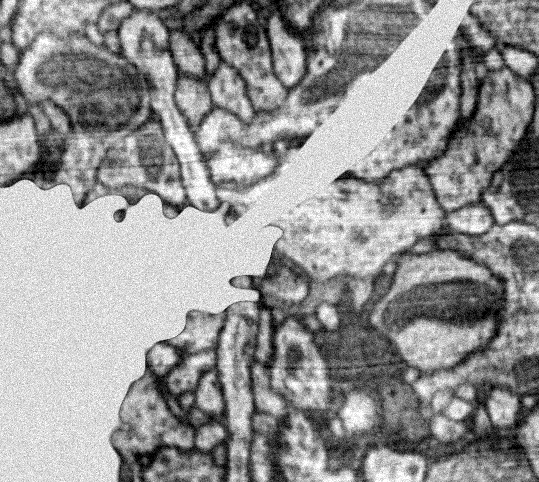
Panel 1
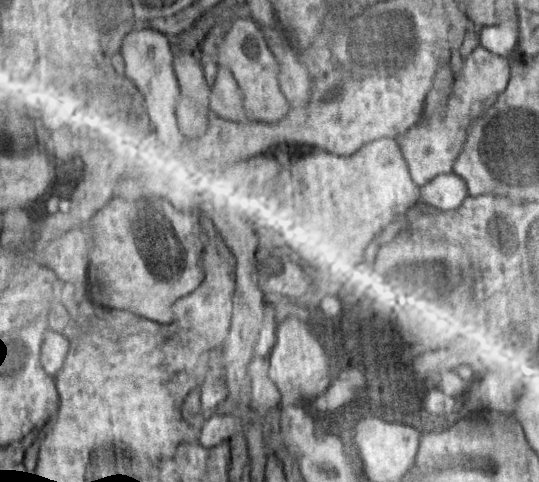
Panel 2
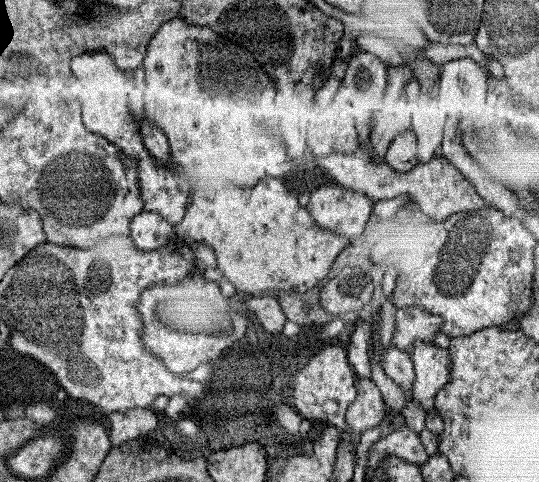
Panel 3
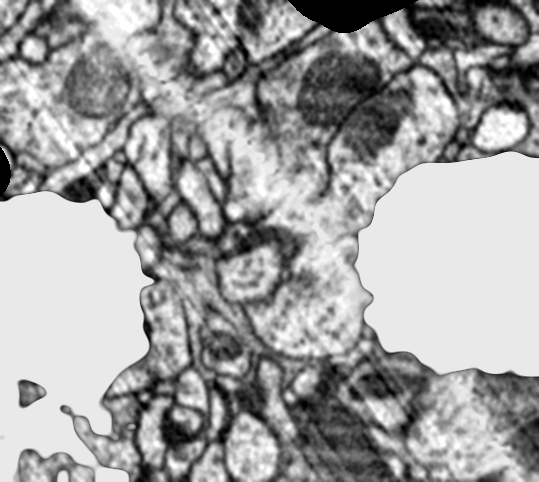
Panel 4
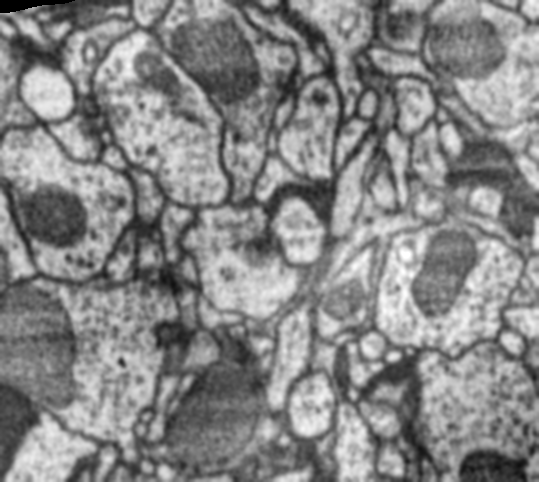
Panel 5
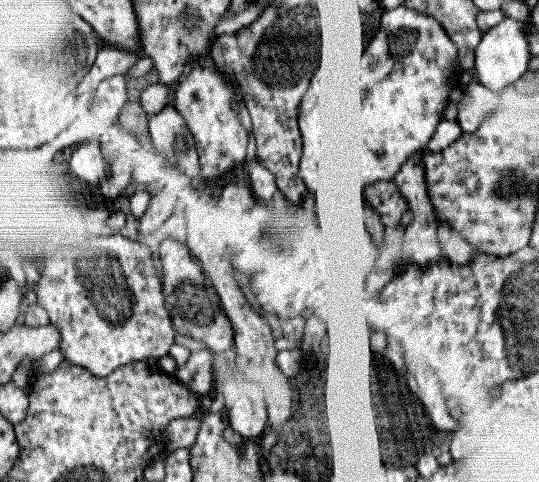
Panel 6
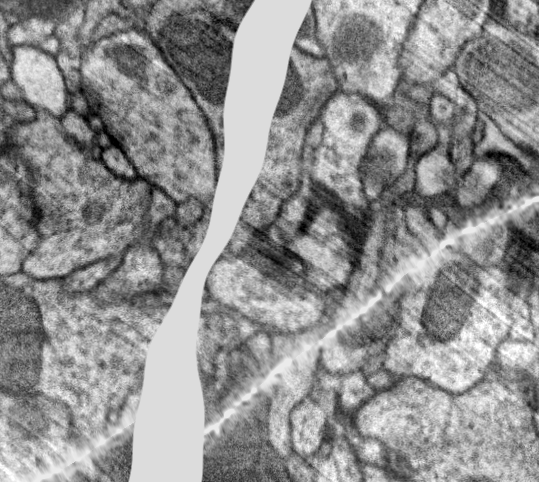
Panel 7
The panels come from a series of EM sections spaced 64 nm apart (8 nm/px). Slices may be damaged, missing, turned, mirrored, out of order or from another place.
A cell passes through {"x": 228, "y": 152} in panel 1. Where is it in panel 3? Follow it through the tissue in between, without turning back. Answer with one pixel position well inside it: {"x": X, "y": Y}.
{"x": 333, "y": 209}

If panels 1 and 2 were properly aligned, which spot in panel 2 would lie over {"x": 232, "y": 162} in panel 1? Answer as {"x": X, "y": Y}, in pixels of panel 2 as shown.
{"x": 227, "y": 170}

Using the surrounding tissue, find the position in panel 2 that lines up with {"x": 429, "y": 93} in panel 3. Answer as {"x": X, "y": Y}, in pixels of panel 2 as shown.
{"x": 182, "y": 61}

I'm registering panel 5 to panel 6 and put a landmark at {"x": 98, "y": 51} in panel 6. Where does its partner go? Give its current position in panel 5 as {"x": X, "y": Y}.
{"x": 418, "y": 49}

